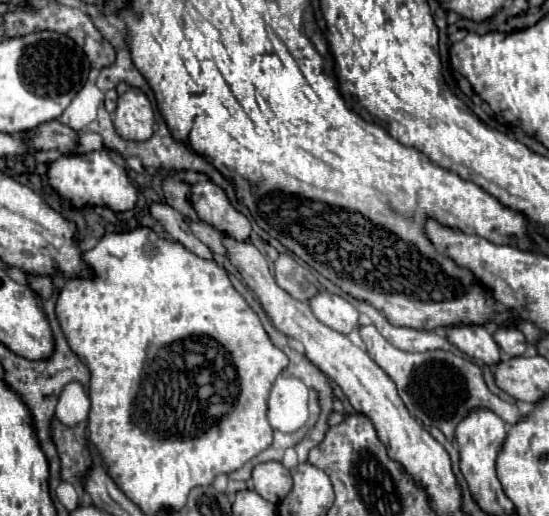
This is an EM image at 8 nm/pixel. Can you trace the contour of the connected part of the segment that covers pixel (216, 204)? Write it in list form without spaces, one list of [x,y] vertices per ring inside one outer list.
[[[200,181],[192,185],[190,201],[198,213],[198,217],[234,237],[236,241],[246,241],[250,235],[250,221],[238,209],[232,207],[222,187],[212,181]]]

